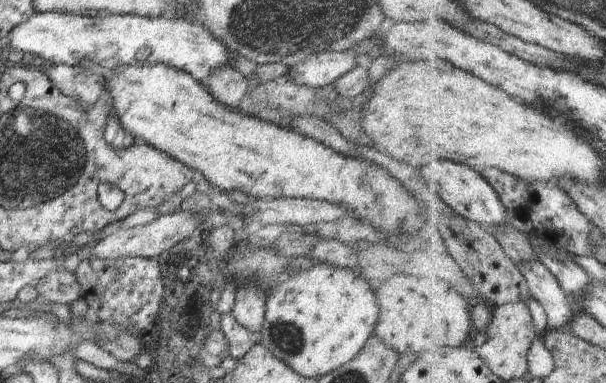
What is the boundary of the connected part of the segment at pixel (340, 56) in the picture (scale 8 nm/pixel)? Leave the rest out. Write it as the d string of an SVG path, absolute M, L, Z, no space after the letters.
M353 49L346 52L329 51L308 55L297 65L293 65L288 75L297 85L312 88L325 87L355 68L357 57Z

